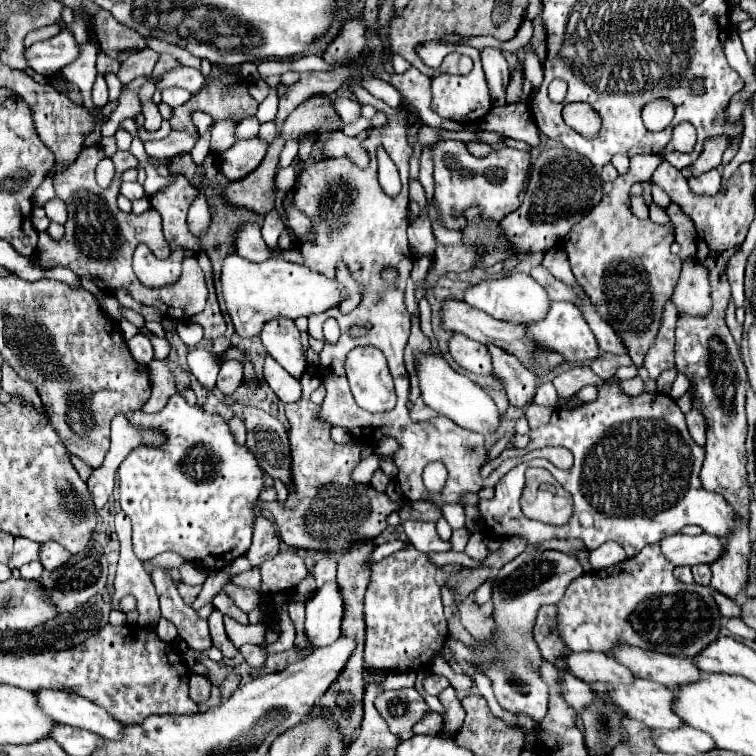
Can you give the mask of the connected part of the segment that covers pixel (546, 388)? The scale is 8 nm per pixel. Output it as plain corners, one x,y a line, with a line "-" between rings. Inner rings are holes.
541,384
537,394
535,394
535,402
537,404
543,404
543,406
555,406
557,404
557,392
555,392
555,386
553,384

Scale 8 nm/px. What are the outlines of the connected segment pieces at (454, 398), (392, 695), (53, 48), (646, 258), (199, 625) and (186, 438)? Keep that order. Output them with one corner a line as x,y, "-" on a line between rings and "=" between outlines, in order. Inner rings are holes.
417,354
417,374
419,374
419,384
421,384
421,398
427,408
437,410
441,416
451,418
457,426
467,428
471,432
479,432
483,436
493,434
499,428
499,410
495,402
465,374
455,372
443,356
435,354
=
401,688
401,690
385,690
377,696
375,708
381,718
387,722
389,732
399,736
401,740
413,738
413,726
431,712
423,696
415,688
=
63,28
57,36
45,42
37,42
25,50
27,66
43,76
51,76
61,70
65,64
73,62
79,56
79,44
75,38
=
621,176
613,182
613,190
565,236
563,246
575,280
585,288
597,312
621,336
637,368
643,366
643,358
657,336
663,306
679,280
681,260
669,250
673,240
669,226
639,220
631,212
629,192
=
155,568
151,580
157,588
157,596
161,602
161,616
177,626
179,636
187,642
187,646
195,650
211,648
207,620
199,618
199,614
181,600
173,580
165,574
165,568
=
181,394
171,396
171,400
167,402
167,406
161,412
157,412
157,414
145,414
143,410
135,410
135,412
127,412
127,418
129,418
129,424
137,426
139,430
155,428
155,430
163,432
163,436
165,436
165,442
161,446
145,446
143,444
143,446
137,446
135,450
131,450
129,456
121,462
119,470
117,470
119,472
120,506
123,512
131,518
131,522
133,522
133,552
135,552
135,556
141,562
147,562
147,560
155,558
161,552
175,552
181,558
185,558
185,562
195,564
195,566
205,566
207,570
221,570
229,562
233,562
235,558
245,556
247,550
249,550
249,546
251,546
251,534
253,534
253,502
259,498
259,494
261,494
261,490
263,490
265,484
263,484
263,470
255,462
255,456
245,446
237,444
237,440
231,434
227,422
221,416
205,412
199,406
189,406
187,400

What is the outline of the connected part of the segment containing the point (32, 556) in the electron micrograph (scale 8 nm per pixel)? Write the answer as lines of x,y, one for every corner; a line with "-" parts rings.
15,538
15,548
13,548
13,558
9,562
11,568
19,568
27,562
33,562
37,560
39,556
39,544
33,542
33,540
27,540
27,538

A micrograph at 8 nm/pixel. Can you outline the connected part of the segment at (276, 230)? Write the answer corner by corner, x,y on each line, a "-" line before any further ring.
271,210
271,212
265,216
261,229
263,239
267,242
267,246
277,248
277,238
279,238
279,234
281,234
283,230
285,230
283,220
279,218
279,214
277,214
275,210

